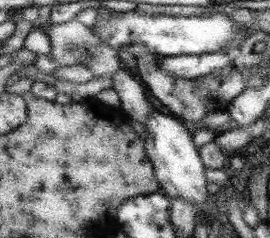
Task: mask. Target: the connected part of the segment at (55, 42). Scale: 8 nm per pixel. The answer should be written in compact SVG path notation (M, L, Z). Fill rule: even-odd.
M76 17L62 24L52 24L49 18L44 20L40 27L48 34L50 44L52 44L52 50L49 56L56 61L56 64L58 64L60 68L82 64L82 66L86 66L86 68L94 74L92 80L97 79L99 76L100 78L110 78L110 80L112 80L112 76L114 76L118 70L121 70L121 58L119 58L117 50L110 47L108 43L104 43L102 39L98 39L98 35L90 29L90 26L85 25L82 21L76 19Z

